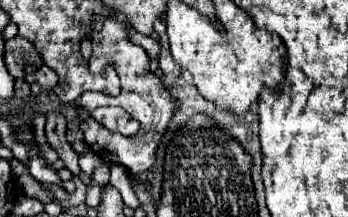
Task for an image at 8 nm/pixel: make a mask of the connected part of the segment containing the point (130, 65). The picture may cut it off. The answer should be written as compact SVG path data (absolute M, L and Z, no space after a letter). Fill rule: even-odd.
M96 17L94 25L92 25L92 57L90 57L90 71L92 73L100 73L104 71L104 67L112 63L118 71L120 83L122 83L122 93L118 97L108 97L108 95L82 95L80 97L80 109L88 113L86 119L80 119L80 131L84 133L84 141L86 145L104 161L110 163L120 163L122 167L126 167L132 175L140 175L144 171L148 171L156 157L156 147L160 143L162 133L166 131L166 125L170 121L170 117L174 115L174 111L178 109L176 99L162 87L158 73L152 71L150 67L150 59L146 55L146 51L142 51L142 47L134 45L128 41L128 31L124 25L118 25L118 21L110 21L108 17ZM102 105L116 105L122 107L128 115L132 115L136 121L140 121L140 129L138 135L126 137L126 135L118 135L118 133L110 133L114 137L110 137L110 141L102 141L102 125L98 125L92 119L92 111L96 107Z

